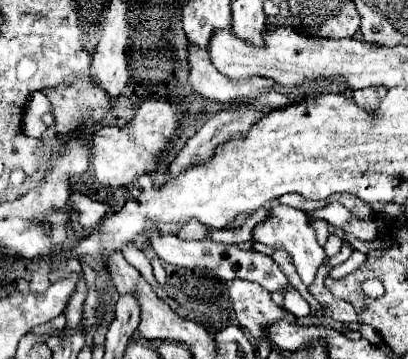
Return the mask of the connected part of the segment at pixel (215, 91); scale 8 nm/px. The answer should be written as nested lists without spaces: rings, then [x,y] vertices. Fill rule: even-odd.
[[[190,45],[188,47],[188,83],[194,93],[216,101],[216,103],[250,103],[264,89],[276,87],[272,79],[250,77],[250,79],[230,79],[222,75],[208,59],[208,55]]]

